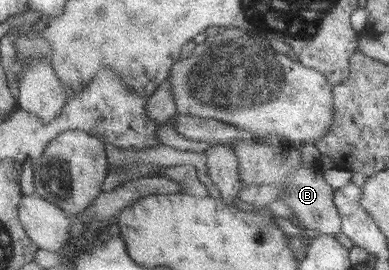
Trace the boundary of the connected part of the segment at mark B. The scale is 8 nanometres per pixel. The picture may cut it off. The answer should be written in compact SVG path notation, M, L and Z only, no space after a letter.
M244 139L231 146L238 153L240 179L244 184L286 185L286 192L280 200L294 212L293 219L297 224L327 235L335 236L338 232L343 232L343 218L335 204L335 190L326 184L317 162L304 163L300 158L300 150L289 143L278 147Z

